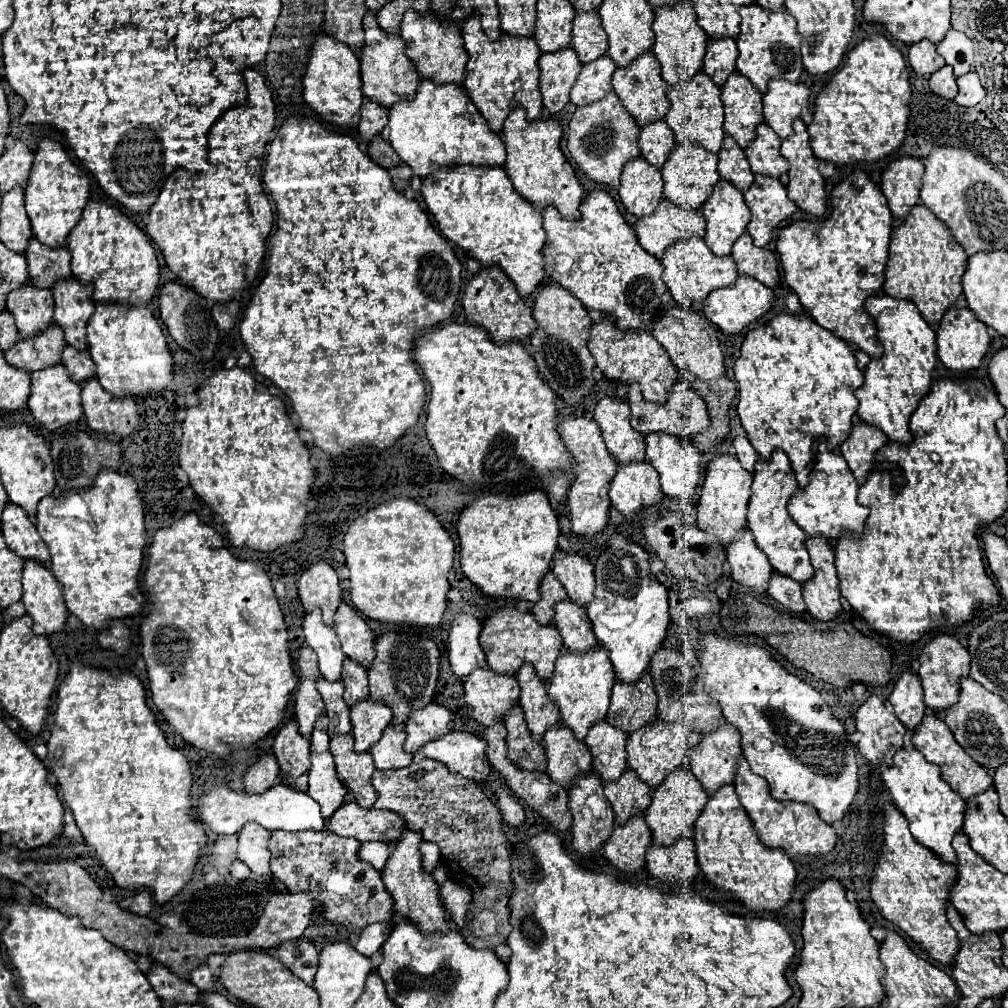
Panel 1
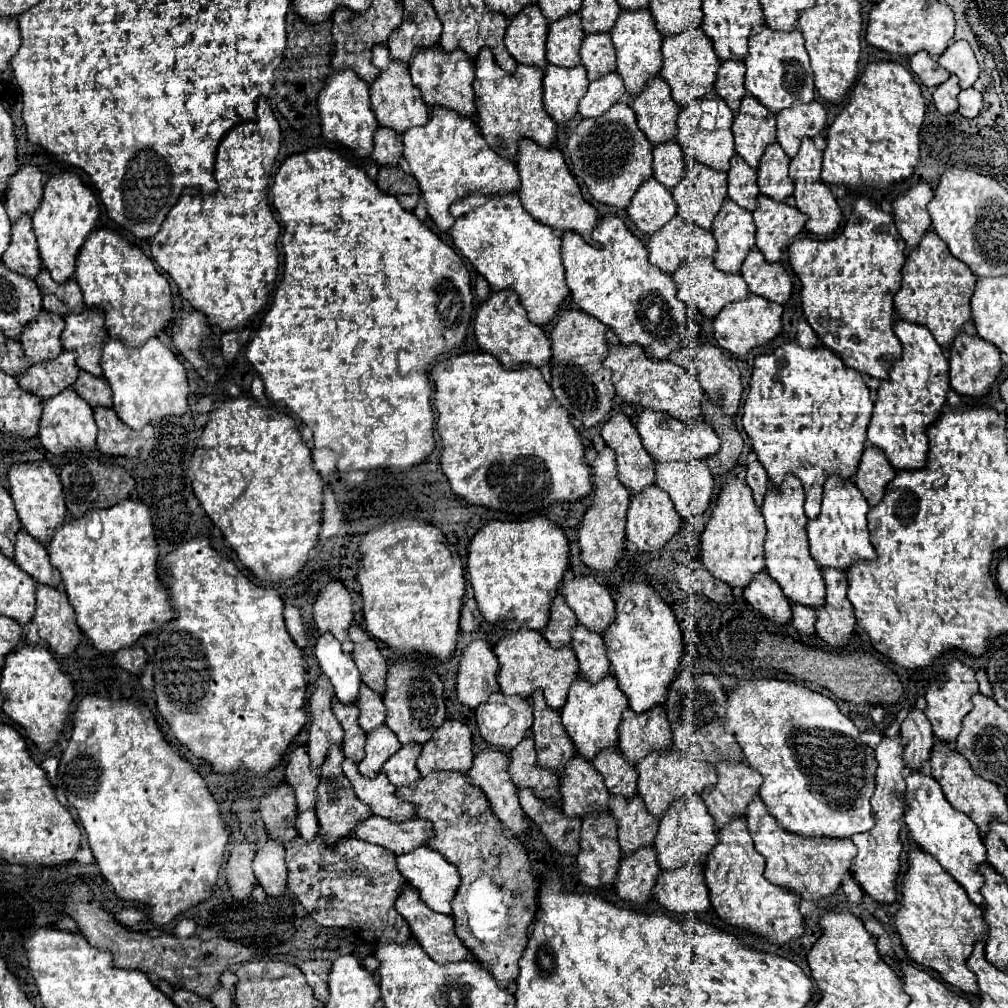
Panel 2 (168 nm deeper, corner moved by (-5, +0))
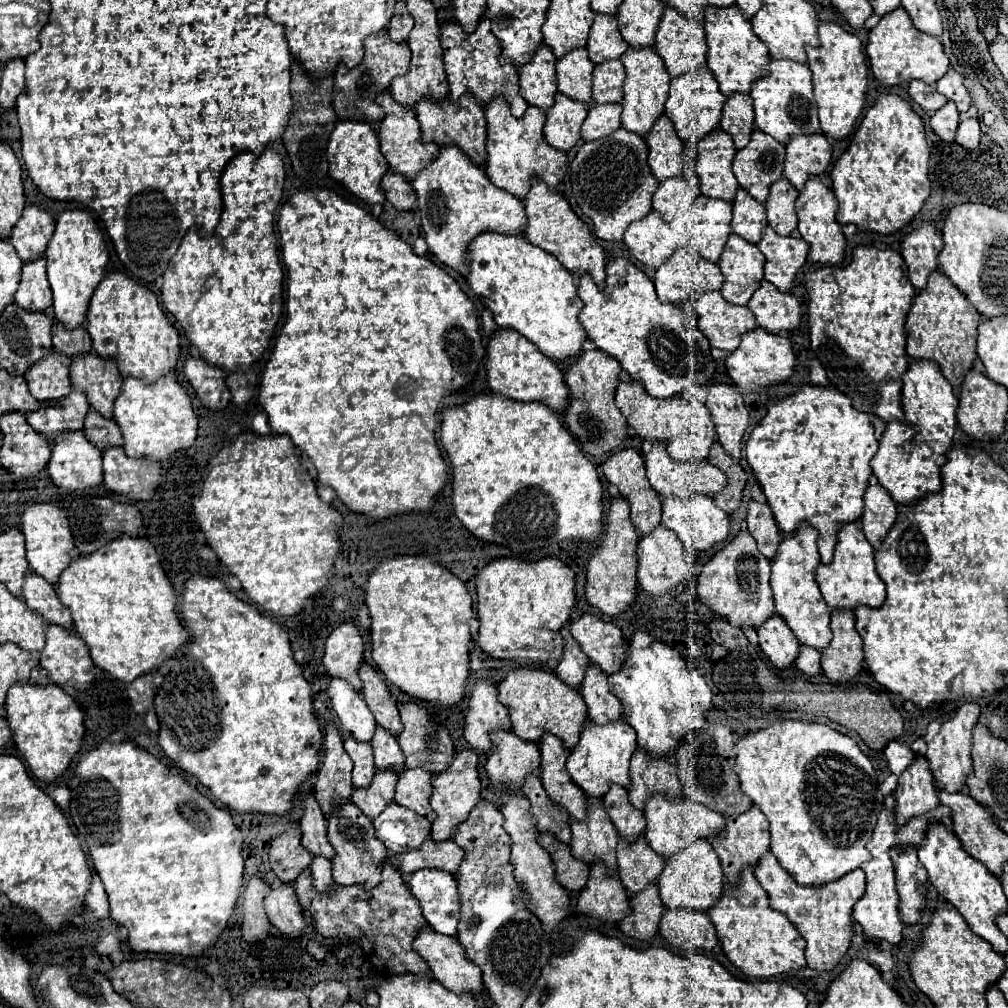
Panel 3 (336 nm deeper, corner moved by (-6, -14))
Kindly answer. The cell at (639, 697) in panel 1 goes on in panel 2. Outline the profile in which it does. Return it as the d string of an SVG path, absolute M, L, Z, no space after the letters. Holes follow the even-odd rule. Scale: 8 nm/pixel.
M663 706L637 714L625 710L619 726L619 750L629 764L637 764L649 752L665 752L671 746L671 728Z

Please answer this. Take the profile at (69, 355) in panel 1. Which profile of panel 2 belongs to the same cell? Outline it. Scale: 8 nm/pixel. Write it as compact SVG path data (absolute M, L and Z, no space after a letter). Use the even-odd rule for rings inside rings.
M79 372L79 378L75 382L75 392L91 406L91 408L111 408L111 388L105 378L95 378L87 372Z

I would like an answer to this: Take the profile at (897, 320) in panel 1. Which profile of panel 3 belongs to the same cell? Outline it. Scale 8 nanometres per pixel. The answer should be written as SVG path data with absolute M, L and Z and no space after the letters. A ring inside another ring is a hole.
M912 358L910 364L908 364L908 370L902 374L904 422L900 422L900 420L886 422L886 430L880 438L880 448L870 462L874 476L892 494L892 498L898 504L914 504L914 500L920 500L920 496L926 496L930 492L940 490L940 486L942 486L940 466L946 462L946 452L952 446L952 436L956 432L956 408L958 408L958 400L956 400L954 388L942 376L936 362Z

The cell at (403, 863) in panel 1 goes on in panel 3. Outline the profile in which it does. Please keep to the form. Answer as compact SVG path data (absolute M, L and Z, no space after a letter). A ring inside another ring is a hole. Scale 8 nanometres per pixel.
M426 926L418 932L418 936L414 940L414 950L428 962L432 978L438 980L442 986L450 988L452 992L472 992L472 994L482 992L480 968L466 960L466 954L464 954L460 942L456 940L456 936L444 936L440 932L434 932L430 926Z

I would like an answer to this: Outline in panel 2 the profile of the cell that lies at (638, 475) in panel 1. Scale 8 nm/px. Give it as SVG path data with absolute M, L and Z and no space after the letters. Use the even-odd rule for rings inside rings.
M649 486L639 496L631 496L629 512L627 512L627 540L633 542L641 552L655 552L665 548L665 544L681 530L681 516L675 512L667 492L657 486Z

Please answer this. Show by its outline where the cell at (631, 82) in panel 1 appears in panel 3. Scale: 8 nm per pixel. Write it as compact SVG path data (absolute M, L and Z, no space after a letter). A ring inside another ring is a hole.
M662 114L644 140L648 146L648 166L658 180L672 176L696 176L693 162L697 152L692 150L688 154L684 153L682 140L678 138L674 124L668 120L668 116Z

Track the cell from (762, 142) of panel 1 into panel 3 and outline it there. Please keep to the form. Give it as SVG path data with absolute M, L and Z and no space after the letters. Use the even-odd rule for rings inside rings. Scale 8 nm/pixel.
M780 178L770 186L770 196L766 200L766 214L768 214L768 224L778 234L790 234L798 224L794 212L796 194L798 190L786 178Z

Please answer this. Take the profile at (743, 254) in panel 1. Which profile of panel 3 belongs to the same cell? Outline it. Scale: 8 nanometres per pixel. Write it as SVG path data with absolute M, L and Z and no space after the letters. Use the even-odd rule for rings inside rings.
M762 280L758 290L752 294L748 308L754 312L758 326L778 334L780 330L794 330L800 324L802 310L796 296L780 292L768 280Z

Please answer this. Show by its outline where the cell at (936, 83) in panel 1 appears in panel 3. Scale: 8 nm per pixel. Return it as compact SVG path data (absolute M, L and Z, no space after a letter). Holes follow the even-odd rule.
M946 102L940 110L934 112L934 116L930 118L930 126L932 130L946 142L952 142L954 136L956 136L956 128L958 128L958 110L956 110L956 104L952 102Z

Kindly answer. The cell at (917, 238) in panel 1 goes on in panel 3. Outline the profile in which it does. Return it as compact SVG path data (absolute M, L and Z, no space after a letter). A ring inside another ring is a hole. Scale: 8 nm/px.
M934 270L928 276L926 288L918 290L914 296L912 308L906 316L906 354L912 358L928 358L938 362L944 378L954 388L960 388L964 374L968 368L972 368L976 358L976 326L980 318L982 316L952 284L952 280L944 272Z

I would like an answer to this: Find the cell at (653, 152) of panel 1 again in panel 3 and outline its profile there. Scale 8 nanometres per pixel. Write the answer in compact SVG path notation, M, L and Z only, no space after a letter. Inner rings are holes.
M684 176L666 178L658 184L658 190L654 192L652 208L658 210L666 222L672 222L678 214L682 214L694 202L696 194L698 194L698 190L692 192L690 188L686 192Z

